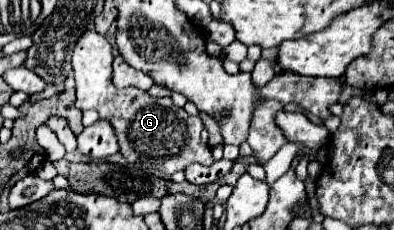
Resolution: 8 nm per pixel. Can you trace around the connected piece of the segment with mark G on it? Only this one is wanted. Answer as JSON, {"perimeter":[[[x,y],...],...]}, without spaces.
{"perimeter":[[[84,31],[72,53],[72,69],[76,79],[76,107],[80,111],[94,109],[100,113],[100,119],[114,125],[122,157],[138,169],[164,179],[170,179],[176,171],[184,171],[190,163],[212,165],[212,151],[200,141],[204,129],[202,119],[176,107],[170,97],[154,99],[146,91],[134,87],[116,89],[112,85],[112,59],[108,39],[96,31]]]}

